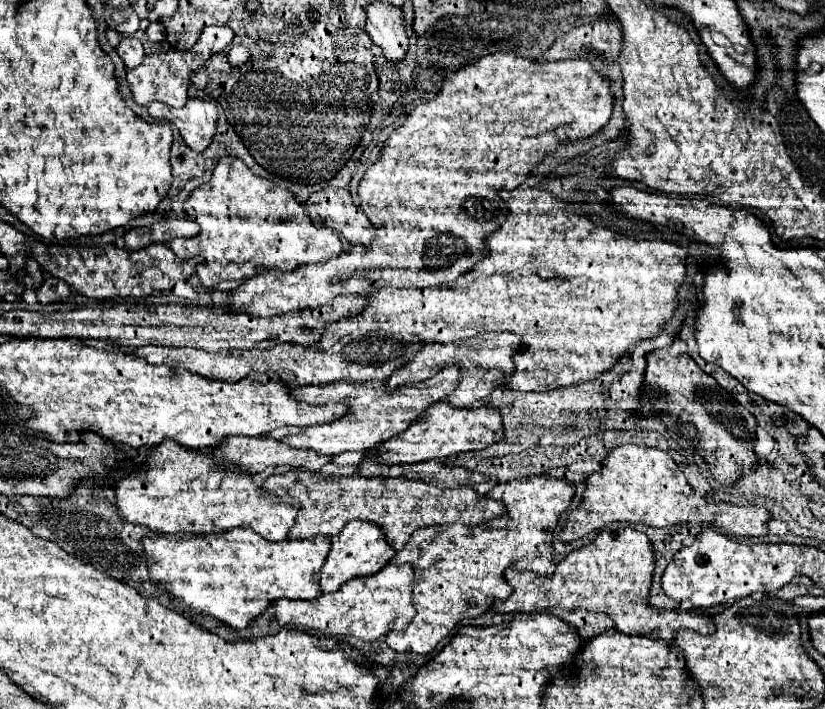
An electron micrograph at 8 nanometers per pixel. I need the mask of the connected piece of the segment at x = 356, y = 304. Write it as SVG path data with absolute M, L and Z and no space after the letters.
M341 295L337 296L329 306L322 306L321 309L305 309L296 313L310 313L310 311L316 311L316 321L318 321L318 311L320 311L320 317L326 321L326 323L324 323L325 328L328 321L340 321L342 317L354 317L354 313L360 313L364 307L366 307L366 297L364 297L364 295Z

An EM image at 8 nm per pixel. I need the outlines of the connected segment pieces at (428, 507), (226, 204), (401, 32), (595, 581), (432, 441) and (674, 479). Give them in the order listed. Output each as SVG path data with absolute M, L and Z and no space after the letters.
M290 469L284 475L270 477L264 485L266 491L274 495L290 495L300 499L298 523L294 523L290 531L290 539L310 539L316 535L338 535L344 525L352 519L366 519L378 523L390 545L400 551L412 537L416 529L430 525L448 525L448 523L464 523L464 525L480 525L494 517L506 513L502 501L494 501L486 495L476 493L470 487L454 487L440 489L428 485L418 479L406 477L324 477L320 471L308 469Z
M222 157L212 179L194 189L184 207L188 217L202 227L202 233L188 247L196 247L196 255L206 259L196 267L204 287L214 287L222 279L242 281L258 269L290 271L298 265L324 263L346 251L338 233L316 227L288 189L256 177L236 157Z
M378 1L366 7L366 15L366 33L378 47L382 47L386 61L400 63L408 51L408 35L402 9Z
M634 527L606 529L586 547L572 551L562 559L550 577L534 573L508 571L506 581L512 585L512 595L506 601L496 601L492 609L498 613L536 613L550 607L562 609L586 609L602 611L610 615L616 629L626 635L648 635L674 640L678 629L692 629L698 633L712 633L714 621L702 611L680 611L680 609L654 609L648 603L648 593L654 575L654 549L650 539Z
M440 401L440 403L434 403L424 417L420 417L414 425L410 425L410 429L378 445L378 451L380 451L378 461L386 465L442 461L450 455L486 449L488 445L498 443L502 439L504 439L504 427L502 427L502 415L498 407L460 409L446 401Z
M624 445L624 447L612 449L612 453L602 461L602 469L598 473L588 475L586 491L582 497L582 507L578 507L574 513L568 515L568 523L564 531L558 535L558 539L566 543L574 539L582 539L618 521L630 523L630 525L644 523L650 527L670 527L670 525L684 523L684 521L704 523L704 511L708 511L708 499L694 495L692 485L688 483L682 469L674 463L674 459L668 453L654 449L654 447L644 447L644 445Z

